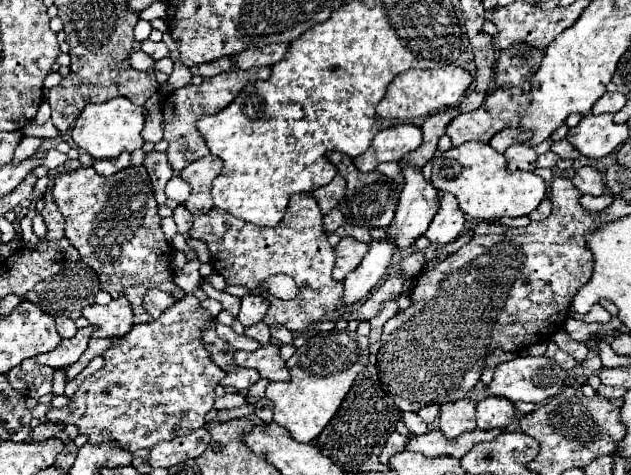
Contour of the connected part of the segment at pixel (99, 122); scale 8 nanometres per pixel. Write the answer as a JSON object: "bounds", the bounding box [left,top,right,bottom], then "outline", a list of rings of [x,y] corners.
{"bounds":[71,98,145,158],"outline":[[[111,98],[101,104],[87,104],[73,126],[71,138],[91,158],[117,158],[121,150],[133,152],[143,146],[143,138],[141,138],[143,124],[145,124],[143,106],[135,106],[125,98]]]}

